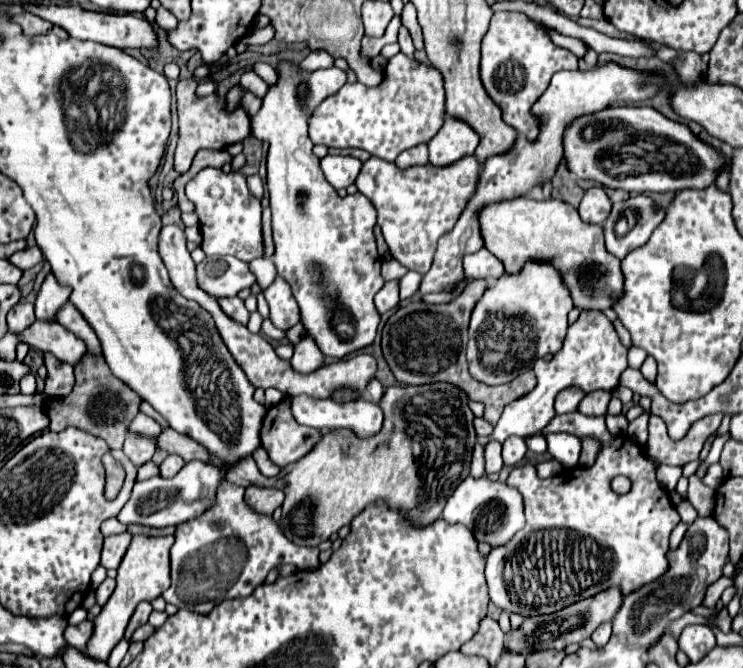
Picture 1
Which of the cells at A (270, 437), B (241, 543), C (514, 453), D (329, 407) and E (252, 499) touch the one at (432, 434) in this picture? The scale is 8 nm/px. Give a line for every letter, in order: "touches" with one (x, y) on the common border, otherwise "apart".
A: touches (304, 455)
B: touches (292, 540)
C: apart
D: touches (367, 437)
E: touches (269, 487)

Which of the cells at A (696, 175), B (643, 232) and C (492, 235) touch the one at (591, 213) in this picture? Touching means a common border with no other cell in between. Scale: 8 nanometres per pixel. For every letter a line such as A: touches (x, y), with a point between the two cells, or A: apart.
A: touches (601, 186)
B: touches (608, 214)
C: touches (586, 221)

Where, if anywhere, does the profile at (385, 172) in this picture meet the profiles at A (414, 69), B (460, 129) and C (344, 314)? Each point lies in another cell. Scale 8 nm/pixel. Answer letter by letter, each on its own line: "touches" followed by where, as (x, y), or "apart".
A: touches (382, 159)
B: touches (450, 163)
C: touches (370, 203)

